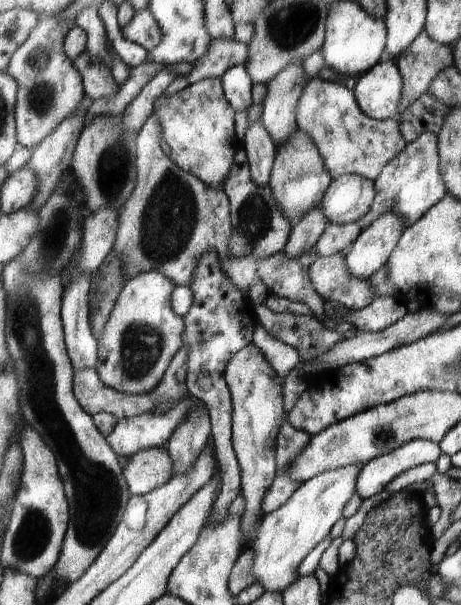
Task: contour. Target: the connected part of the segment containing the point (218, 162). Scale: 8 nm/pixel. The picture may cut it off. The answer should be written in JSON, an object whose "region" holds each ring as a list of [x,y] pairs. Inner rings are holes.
{"region":[[[206,79],[202,82],[190,85],[186,89],[182,89],[178,95],[168,97],[166,93],[156,101],[155,112],[160,121],[162,121],[162,129],[164,129],[164,139],[166,146],[170,147],[170,154],[173,161],[185,169],[192,172],[198,179],[204,181],[210,187],[218,187],[223,189],[222,183],[226,181],[230,172],[230,167],[234,164],[234,108],[228,105],[224,97],[225,91],[222,91],[221,79]]]}

